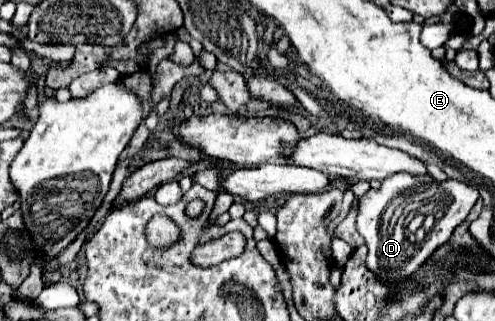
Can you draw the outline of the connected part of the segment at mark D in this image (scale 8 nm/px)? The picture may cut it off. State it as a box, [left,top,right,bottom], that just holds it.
[357,173,479,281]

